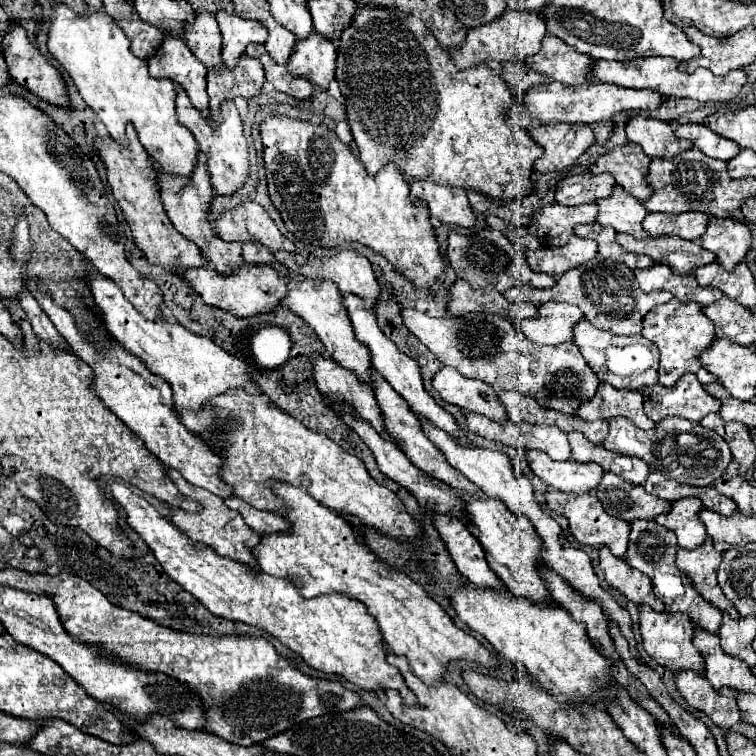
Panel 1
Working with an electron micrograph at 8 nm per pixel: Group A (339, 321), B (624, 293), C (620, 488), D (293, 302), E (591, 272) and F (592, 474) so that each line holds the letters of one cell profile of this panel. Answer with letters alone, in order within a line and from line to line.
A D
B E
C
F

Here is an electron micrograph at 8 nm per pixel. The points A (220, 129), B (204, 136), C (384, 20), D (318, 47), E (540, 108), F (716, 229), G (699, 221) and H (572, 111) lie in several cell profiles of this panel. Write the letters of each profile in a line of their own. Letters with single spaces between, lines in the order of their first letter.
A B
C
D
E H
F
G

